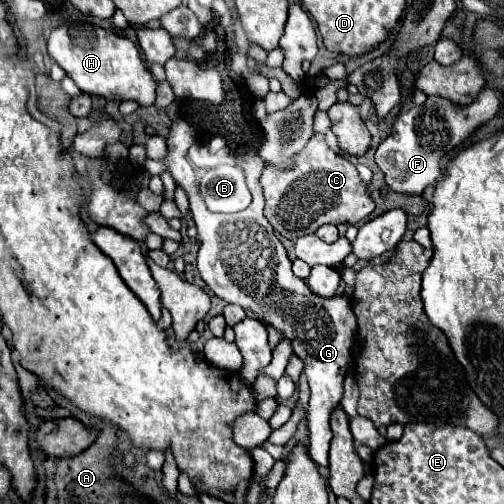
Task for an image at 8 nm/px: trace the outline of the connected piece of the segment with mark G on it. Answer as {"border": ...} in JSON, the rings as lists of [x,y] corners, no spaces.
{"border":[[[173,119],[169,125],[167,137],[167,157],[162,161],[146,159],[145,169],[150,176],[160,176],[169,171],[183,187],[191,203],[191,215],[197,221],[199,231],[199,253],[197,253],[197,269],[207,283],[207,287],[223,301],[243,307],[251,311],[259,321],[265,321],[273,327],[281,337],[289,339],[293,353],[303,361],[305,375],[311,387],[311,401],[307,407],[307,431],[309,431],[309,455],[311,459],[327,467],[329,465],[329,441],[331,427],[329,417],[339,407],[343,397],[343,377],[347,375],[347,367],[351,359],[351,345],[357,329],[357,321],[347,297],[319,297],[309,289],[309,285],[295,277],[291,271],[291,261],[287,257],[285,247],[275,237],[273,227],[263,215],[265,197],[259,185],[259,177],[265,169],[265,161],[257,153],[247,153],[237,159],[237,165],[243,169],[245,177],[249,177],[249,189],[253,195],[253,203],[239,213],[219,215],[203,205],[203,197],[199,193],[195,181],[195,169],[187,161],[187,151],[195,143],[197,131],[183,119]]]}

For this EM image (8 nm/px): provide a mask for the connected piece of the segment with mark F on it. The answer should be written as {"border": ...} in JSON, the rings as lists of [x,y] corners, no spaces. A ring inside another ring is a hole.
{"border":[[[485,87],[481,91],[481,99],[475,99],[471,105],[455,105],[439,95],[429,95],[423,105],[413,105],[407,111],[401,111],[393,121],[391,135],[375,153],[375,163],[385,173],[385,183],[397,193],[421,195],[441,177],[441,157],[467,139],[479,125],[489,121],[499,111],[501,103],[501,95]]]}

